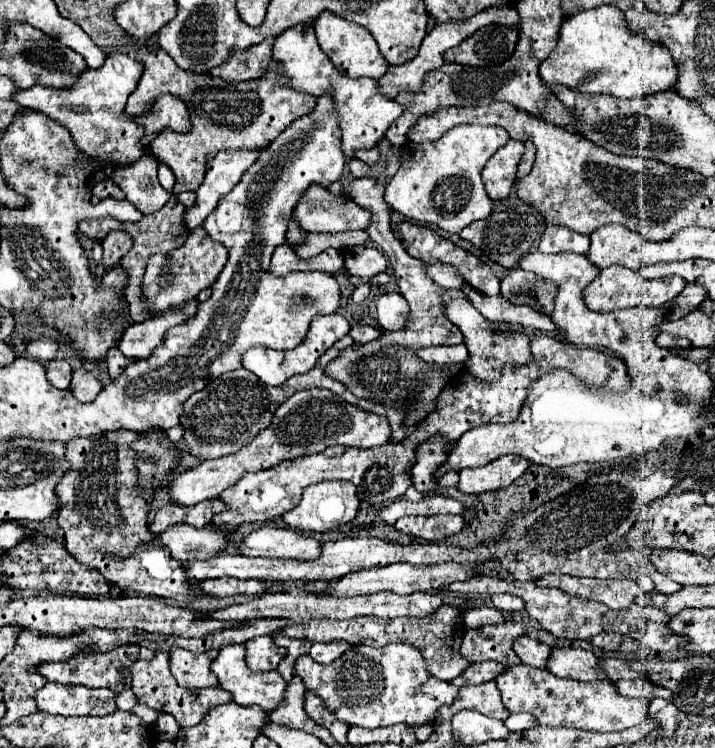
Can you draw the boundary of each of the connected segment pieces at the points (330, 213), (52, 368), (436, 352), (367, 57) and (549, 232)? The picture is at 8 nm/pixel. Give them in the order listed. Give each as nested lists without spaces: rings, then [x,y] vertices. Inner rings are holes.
[[[309,186],[299,206],[293,210],[307,232],[347,232],[363,230],[371,222],[371,212],[347,196],[335,196],[321,186]]]
[[[55,358],[51,360],[47,366],[47,380],[55,386],[55,388],[69,388],[71,384],[71,366],[67,364],[67,360],[61,360],[61,358]]]
[[[463,344],[459,346],[437,346],[437,348],[427,348],[423,354],[419,354],[425,362],[435,362],[435,364],[465,364],[469,360],[469,352]]]
[[[329,10],[321,12],[313,24],[315,28],[315,34],[317,34],[317,40],[319,40],[319,46],[321,50],[329,56],[329,60],[341,70],[341,74],[349,76],[349,78],[359,78],[359,76],[367,76],[367,78],[381,78],[387,68],[389,68],[389,62],[383,58],[383,54],[379,52],[379,46],[373,38],[373,34],[355,24],[355,22],[349,22]]]
[[[547,226],[539,244],[539,252],[543,254],[559,254],[559,252],[587,254],[587,250],[589,250],[589,236],[577,234],[563,226]]]

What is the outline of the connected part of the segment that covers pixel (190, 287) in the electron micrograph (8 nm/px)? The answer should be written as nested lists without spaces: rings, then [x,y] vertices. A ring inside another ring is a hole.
[[[195,228],[187,236],[185,244],[173,248],[165,258],[163,254],[153,254],[147,262],[147,270],[141,280],[145,308],[151,312],[161,312],[169,306],[179,306],[193,300],[203,288],[211,288],[215,284],[217,276],[221,274],[227,262],[227,256],[229,256],[227,248],[211,240],[203,228]],[[163,276],[171,276],[171,278],[163,278]]]

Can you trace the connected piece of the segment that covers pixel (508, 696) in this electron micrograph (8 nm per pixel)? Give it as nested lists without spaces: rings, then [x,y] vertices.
[[[519,664],[495,678],[503,706],[509,712],[529,712],[543,726],[569,726],[595,732],[621,732],[639,724],[647,714],[647,702],[641,698],[625,698],[615,690],[613,682],[577,682],[557,678],[549,670],[539,670],[527,664]]]

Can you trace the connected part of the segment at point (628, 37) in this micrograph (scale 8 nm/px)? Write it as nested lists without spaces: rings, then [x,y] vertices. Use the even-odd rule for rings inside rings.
[[[599,6],[565,18],[559,30],[559,42],[551,56],[541,62],[539,76],[551,96],[555,96],[557,86],[565,86],[577,92],[601,92],[617,98],[639,98],[651,92],[671,90],[677,78],[669,50],[661,42],[629,32],[623,12],[613,6]]]

